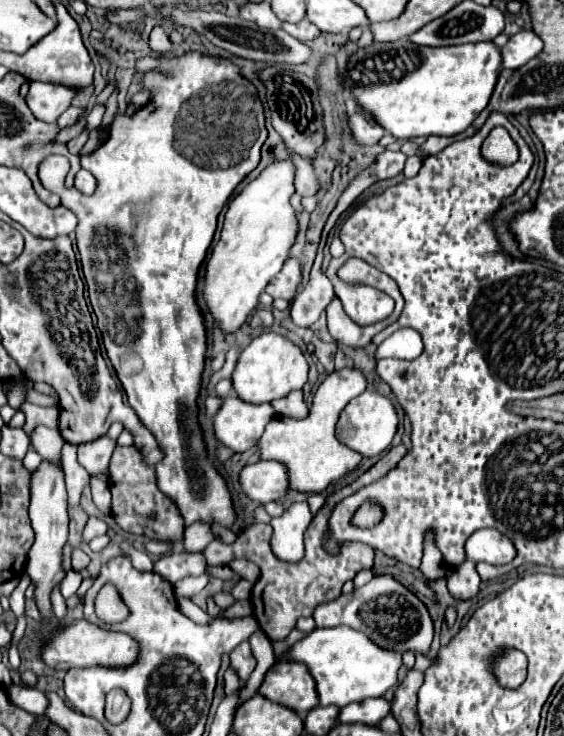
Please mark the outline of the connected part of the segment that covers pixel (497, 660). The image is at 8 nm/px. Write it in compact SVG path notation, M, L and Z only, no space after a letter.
M503 649L493 657L491 673L501 687L517 689L527 675L527 657L517 649Z

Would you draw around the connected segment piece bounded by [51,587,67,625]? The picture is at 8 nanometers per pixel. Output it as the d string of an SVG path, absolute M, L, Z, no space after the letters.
M55 587L53 593L51 593L51 605L53 605L53 611L55 611L55 615L57 615L61 624L65 625L63 619L65 617L65 609L67 609L67 605L65 605L65 599L63 599L59 587Z

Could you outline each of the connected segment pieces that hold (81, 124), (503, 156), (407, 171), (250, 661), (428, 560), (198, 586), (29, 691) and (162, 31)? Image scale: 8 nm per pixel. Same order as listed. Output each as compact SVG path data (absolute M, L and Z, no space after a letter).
M86 120L78 121L73 127L65 127L61 133L59 133L59 141L69 141L69 139L73 139L81 134L86 128Z
M497 127L497 129L493 129L489 133L489 137L485 139L485 143L481 147L481 153L483 153L485 159L495 161L499 165L513 165L517 161L517 157L519 157L515 141L501 127Z
M418 155L410 156L406 159L403 175L406 178L412 178L419 172L422 166L423 160Z
M247 641L241 643L239 647L235 647L231 651L231 665L237 671L237 675L239 675L241 681L247 681L249 679L251 671L255 669L255 657L251 655L251 647L249 647Z
M429 533L429 537L425 539L421 571L423 571L423 575L425 575L429 581L433 581L433 579L445 575L445 567L441 567L441 551L437 549L437 545L435 545L431 533Z
M205 573L199 575L199 577L181 579L179 583L173 585L173 587L175 587L175 595L177 595L177 597L193 597L193 595L197 595L197 593L205 587L207 579L209 579L209 577L207 577Z
M13 683L7 693L15 705L32 714L43 715L49 704L45 693L35 687Z
M157 25L153 31L151 31L151 37L149 37L149 47L159 53L159 55L167 55L173 51L173 43L169 41L169 35L167 35L167 29Z

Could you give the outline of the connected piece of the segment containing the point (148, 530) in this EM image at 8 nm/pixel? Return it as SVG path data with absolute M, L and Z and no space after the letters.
M117 445L109 467L109 487L113 495L113 519L123 531L157 541L177 541L183 537L185 523L179 507L157 487L155 465L147 465L137 447Z

